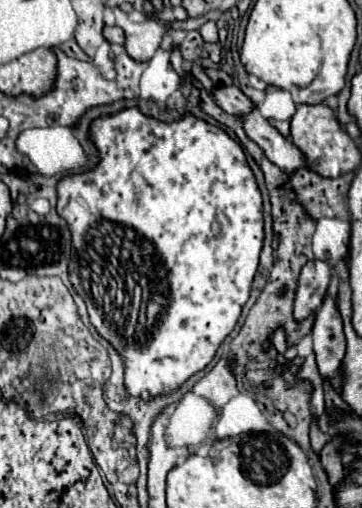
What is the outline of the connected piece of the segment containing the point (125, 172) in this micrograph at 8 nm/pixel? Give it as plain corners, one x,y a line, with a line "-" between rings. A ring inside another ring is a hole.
127,107
127,109
121,109
119,113
101,115
101,117
93,119
93,123
89,127
89,137
99,151
99,163
85,173
65,175
57,183
57,213
59,213
59,217
63,217
67,221
71,235
73,235
73,259
69,261
69,281
71,281
75,293
87,305
89,323
95,327
95,331
103,339
107,339
115,347
115,351
123,359
123,365
125,365
123,385
125,385
127,395
139,397
143,401
151,401
155,397
175,393
189,377
203,371
213,361
219,345
225,341
225,337
237,325
241,309
249,299
251,283
253,283
253,277
257,273
259,255
263,249
263,239
265,239
265,233
263,233
263,197
261,197
261,191
257,187
255,175
253,175
251,167
247,165
243,147
235,139
231,139
221,127
211,125
203,119
197,119
191,113
185,113
177,121
165,123
165,121
159,121
155,117
141,113
139,107
-
213,223
219,225
217,233
213,231
-
161,281
167,283
169,293
161,293
161,297
159,297
159,293
155,293
155,297
151,297
149,293
153,293
153,283
161,283
-
153,299
159,299
155,303
163,303
165,309
159,315
157,323
145,323
141,327
141,339
137,339
137,309
139,309
137,305
149,305
149,301
153,301

